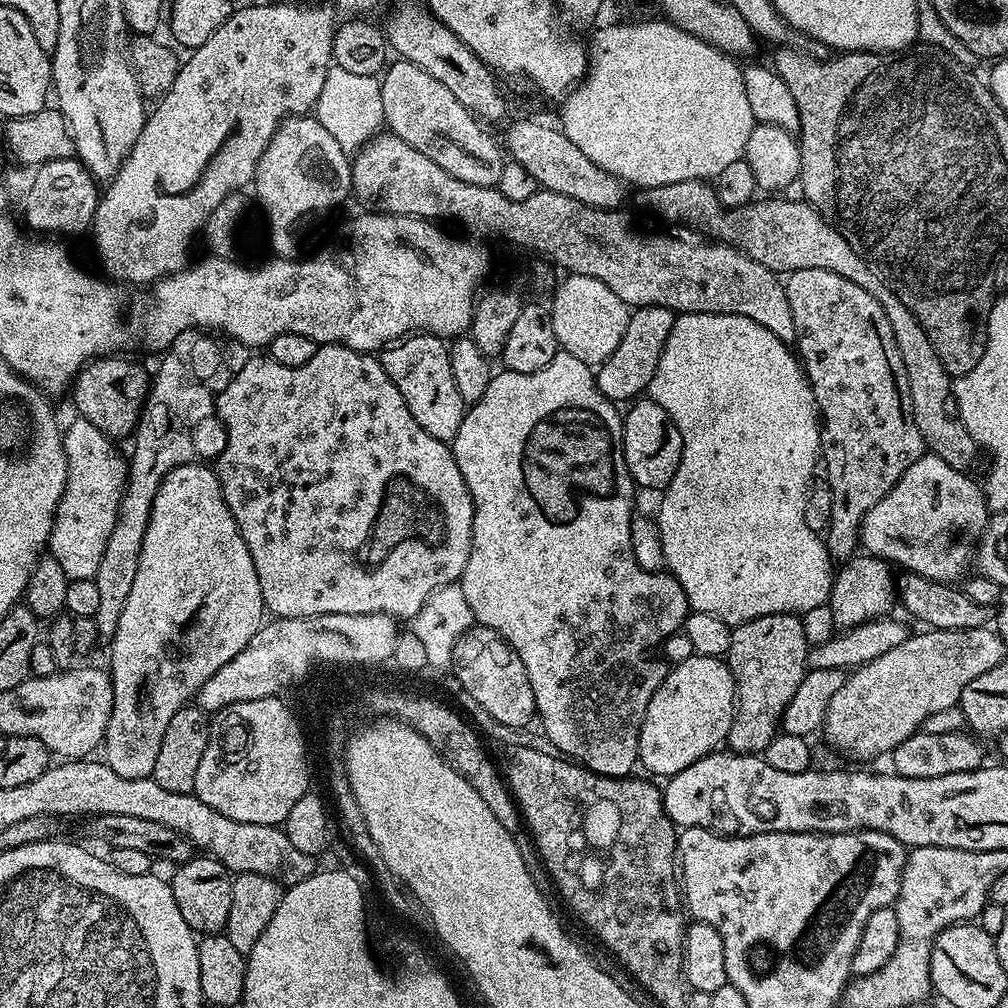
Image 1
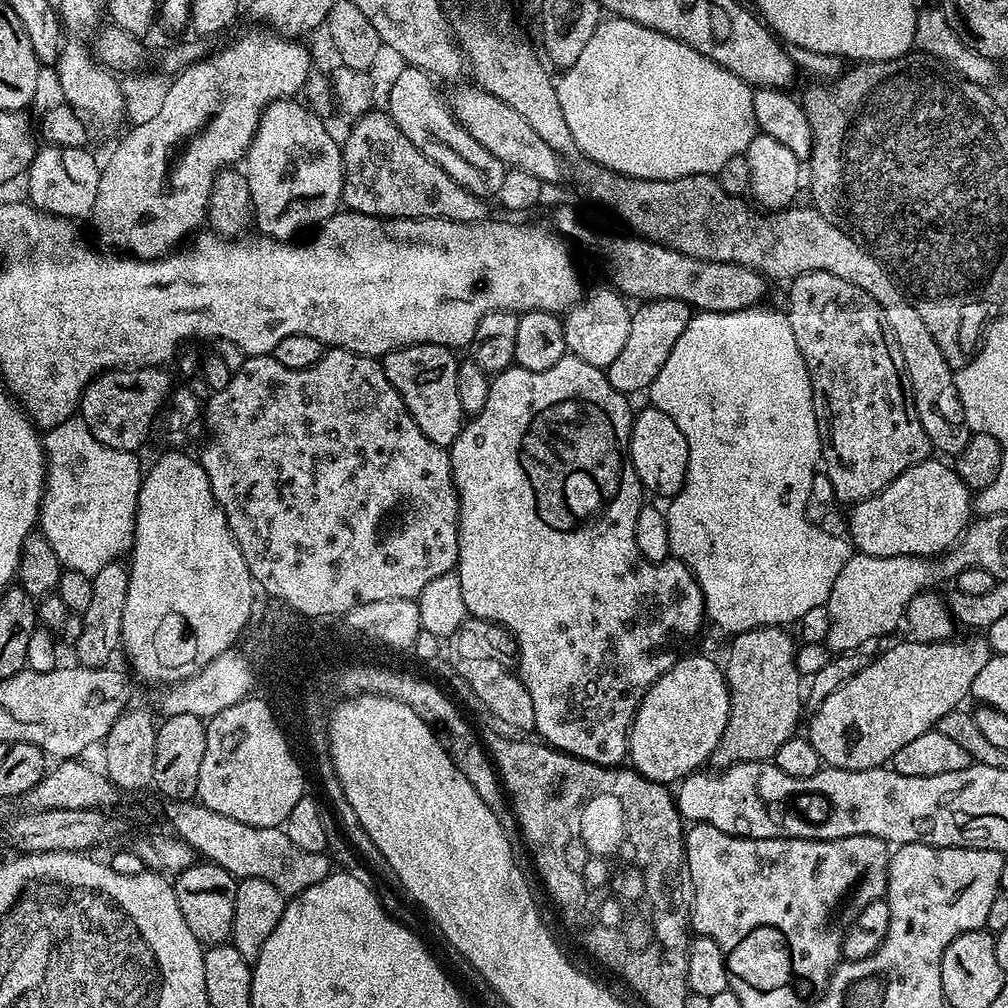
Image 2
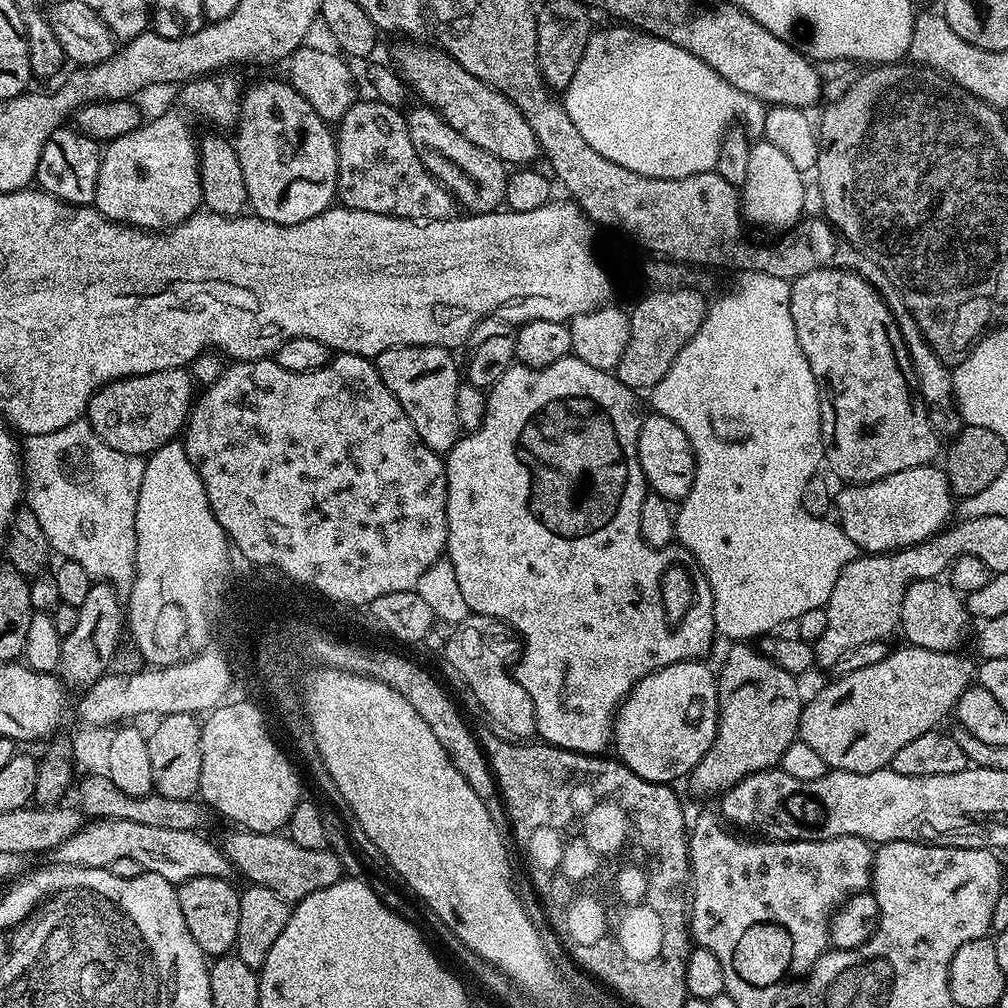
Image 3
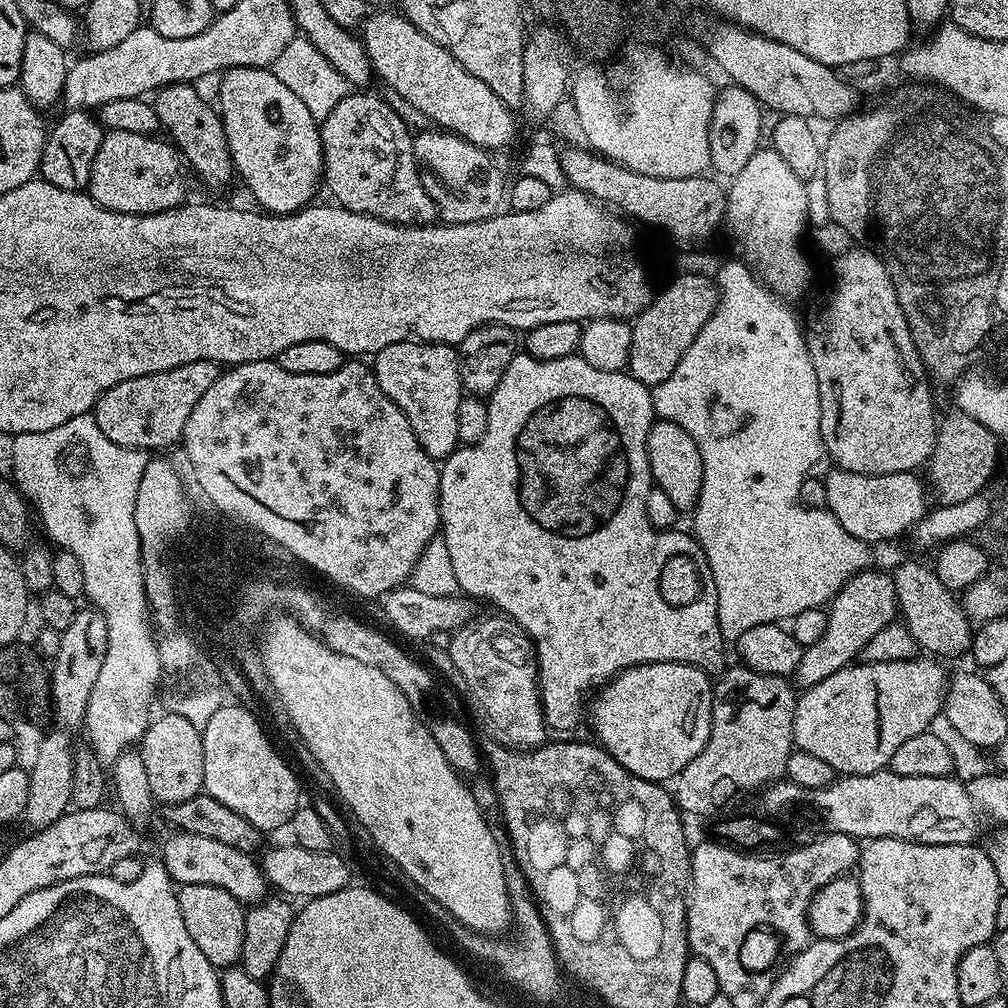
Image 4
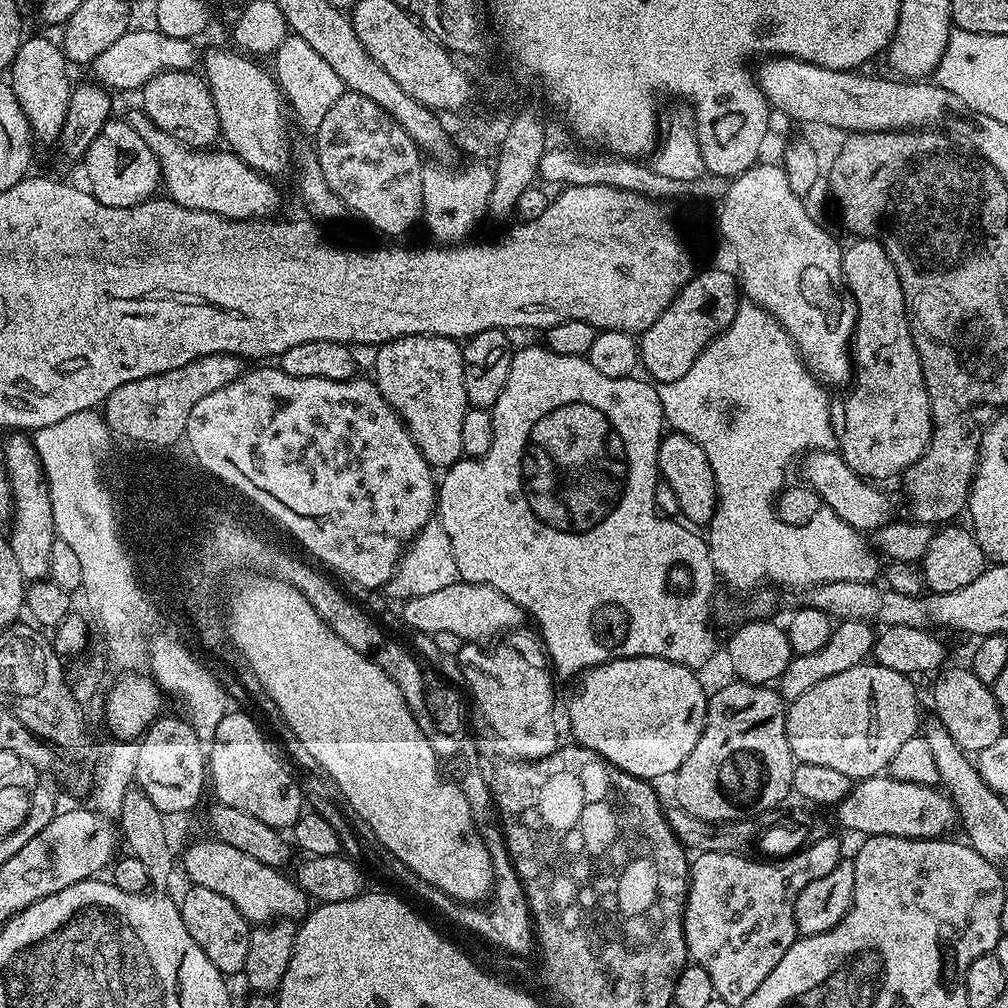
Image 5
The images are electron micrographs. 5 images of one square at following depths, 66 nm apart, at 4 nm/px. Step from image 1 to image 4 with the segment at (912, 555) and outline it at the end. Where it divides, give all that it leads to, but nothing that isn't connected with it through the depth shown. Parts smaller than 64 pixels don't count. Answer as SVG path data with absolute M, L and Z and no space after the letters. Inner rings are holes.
M832 470L829 476L825 475L823 481L826 490L827 511L834 513L838 522L842 522L842 530L852 532L854 538L865 540L869 546L876 546L879 540L892 540L895 536L903 537L915 524L923 519L929 511L929 493L923 479L919 480L916 472L891 472L890 474L878 474L877 476L863 476L853 472Z

